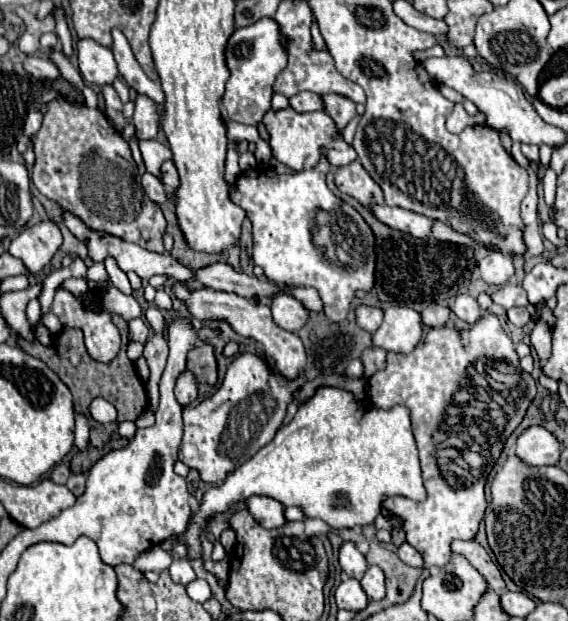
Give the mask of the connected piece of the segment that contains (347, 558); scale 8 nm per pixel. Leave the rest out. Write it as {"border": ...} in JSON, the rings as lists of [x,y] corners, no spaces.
{"border":[[[344,542],[340,546],[338,562],[340,562],[342,572],[346,572],[350,578],[356,578],[356,580],[360,580],[364,576],[366,568],[368,568],[364,554],[358,552],[358,548],[354,546],[354,542]]]}

